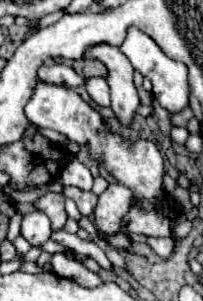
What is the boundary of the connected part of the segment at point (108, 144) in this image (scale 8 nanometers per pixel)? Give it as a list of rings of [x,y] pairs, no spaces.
[[[39,82],[31,100],[27,102],[25,112],[35,126],[57,130],[67,140],[77,142],[79,146],[87,146],[89,156],[97,160],[119,184],[127,186],[133,192],[133,206],[139,206],[149,212],[161,212],[169,220],[175,220],[179,216],[179,206],[163,190],[163,158],[155,142],[145,138],[129,142],[123,136],[111,132],[101,114],[67,86]]]

